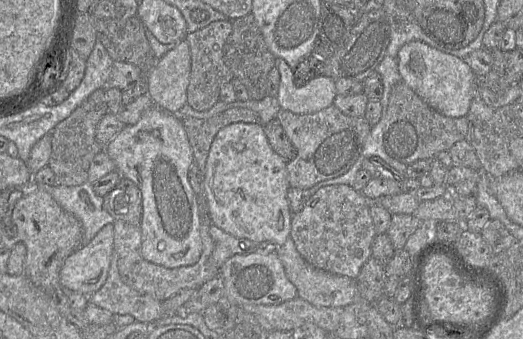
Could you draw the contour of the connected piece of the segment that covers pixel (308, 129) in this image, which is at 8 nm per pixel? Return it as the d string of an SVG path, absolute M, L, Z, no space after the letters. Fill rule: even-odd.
M331 105L313 114L294 114L280 109L276 115L295 148L295 157L286 165L290 187L307 189L346 173L362 152L372 126L365 117L350 117Z

